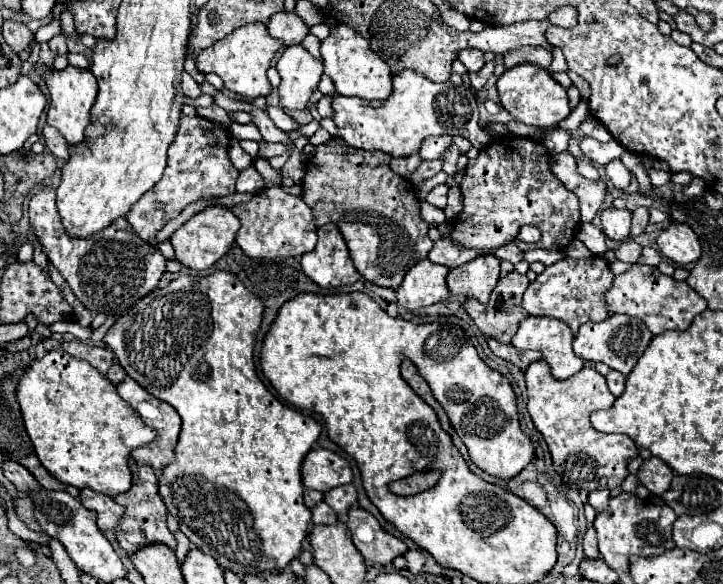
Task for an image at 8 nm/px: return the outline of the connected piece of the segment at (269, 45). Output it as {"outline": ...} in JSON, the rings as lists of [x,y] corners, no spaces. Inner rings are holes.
{"outline":[[[258,22],[258,24],[246,24],[238,30],[234,30],[232,34],[228,34],[226,38],[218,40],[214,46],[202,50],[198,54],[196,60],[196,68],[200,72],[214,72],[224,80],[224,86],[236,94],[244,94],[250,98],[256,96],[268,96],[272,86],[270,80],[266,76],[266,70],[270,68],[270,62],[276,54],[276,50],[280,50],[284,46],[282,40],[272,38],[268,34],[266,24]]]}

